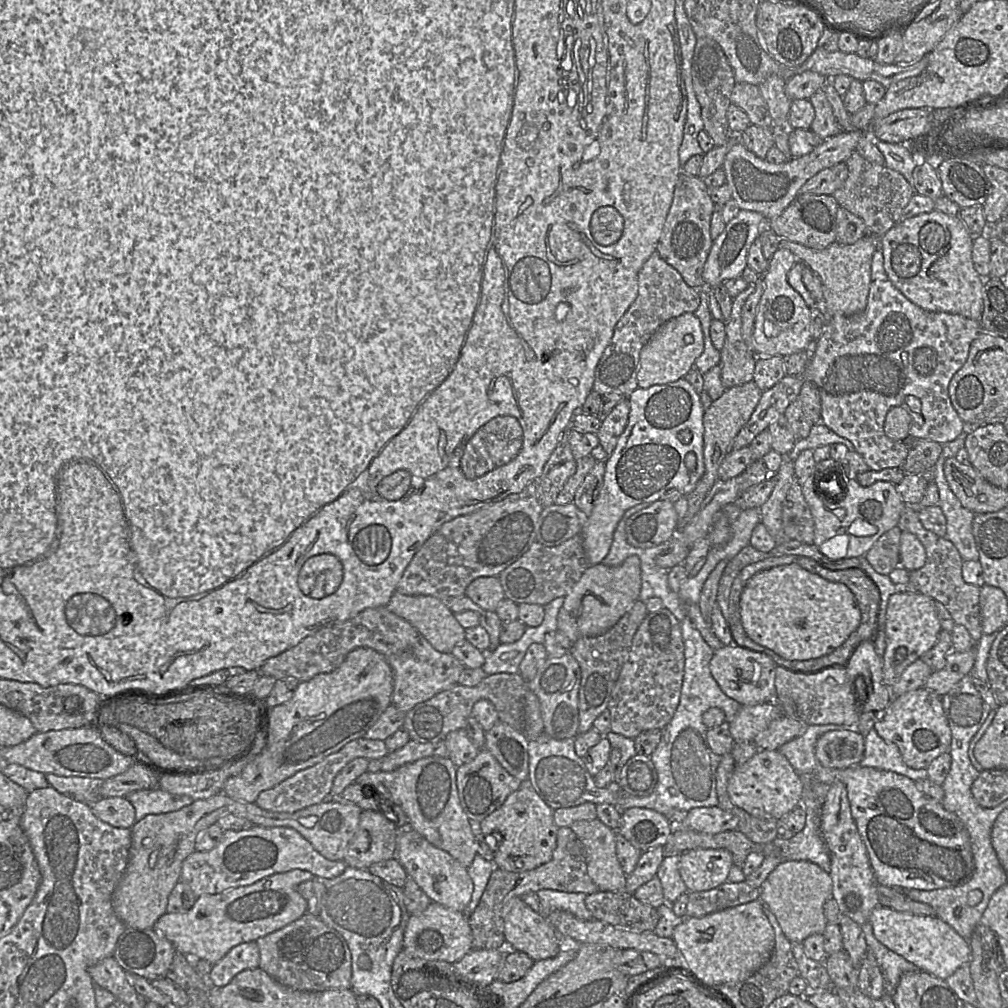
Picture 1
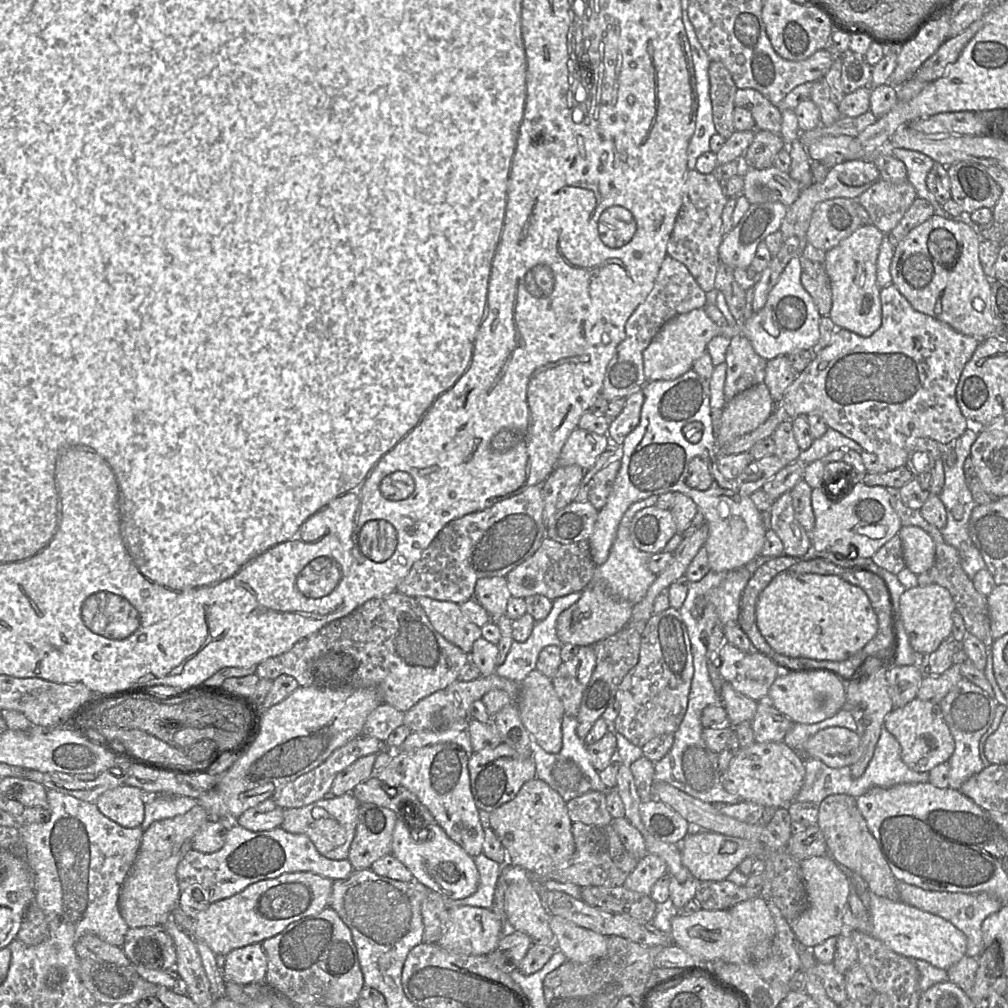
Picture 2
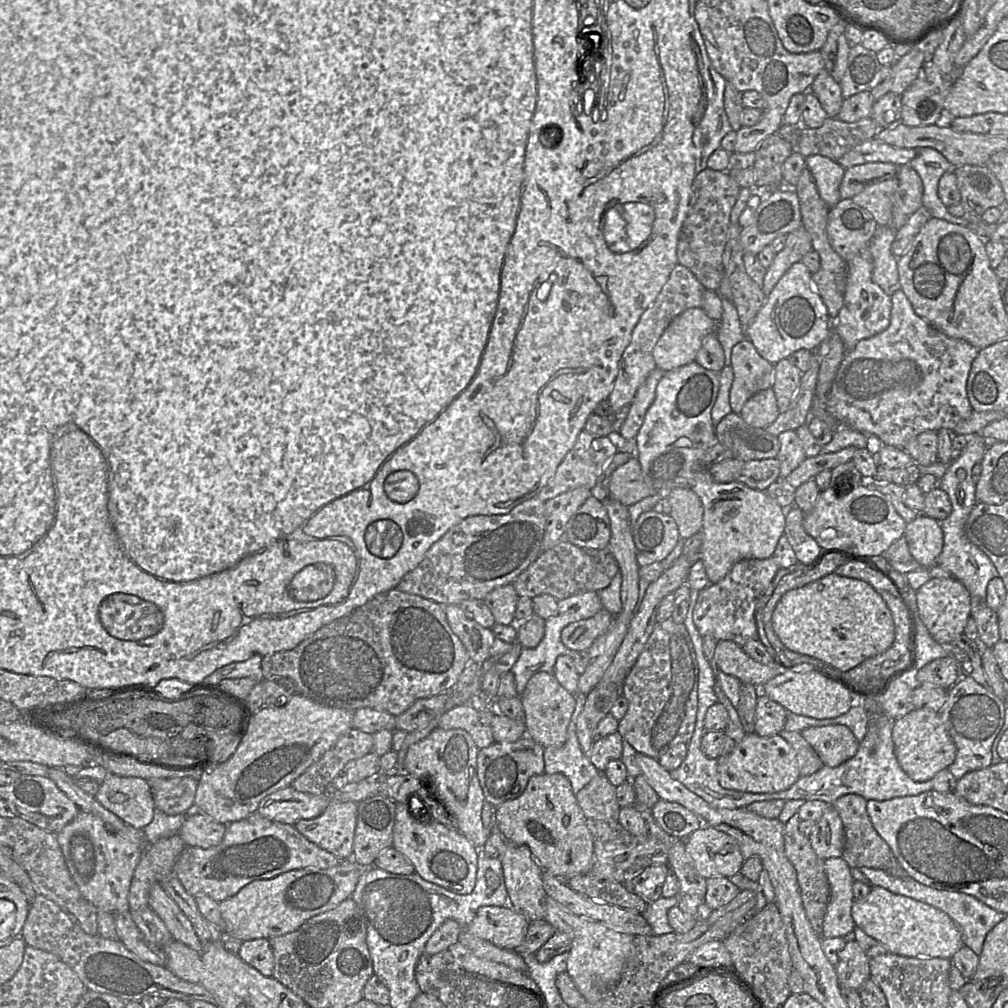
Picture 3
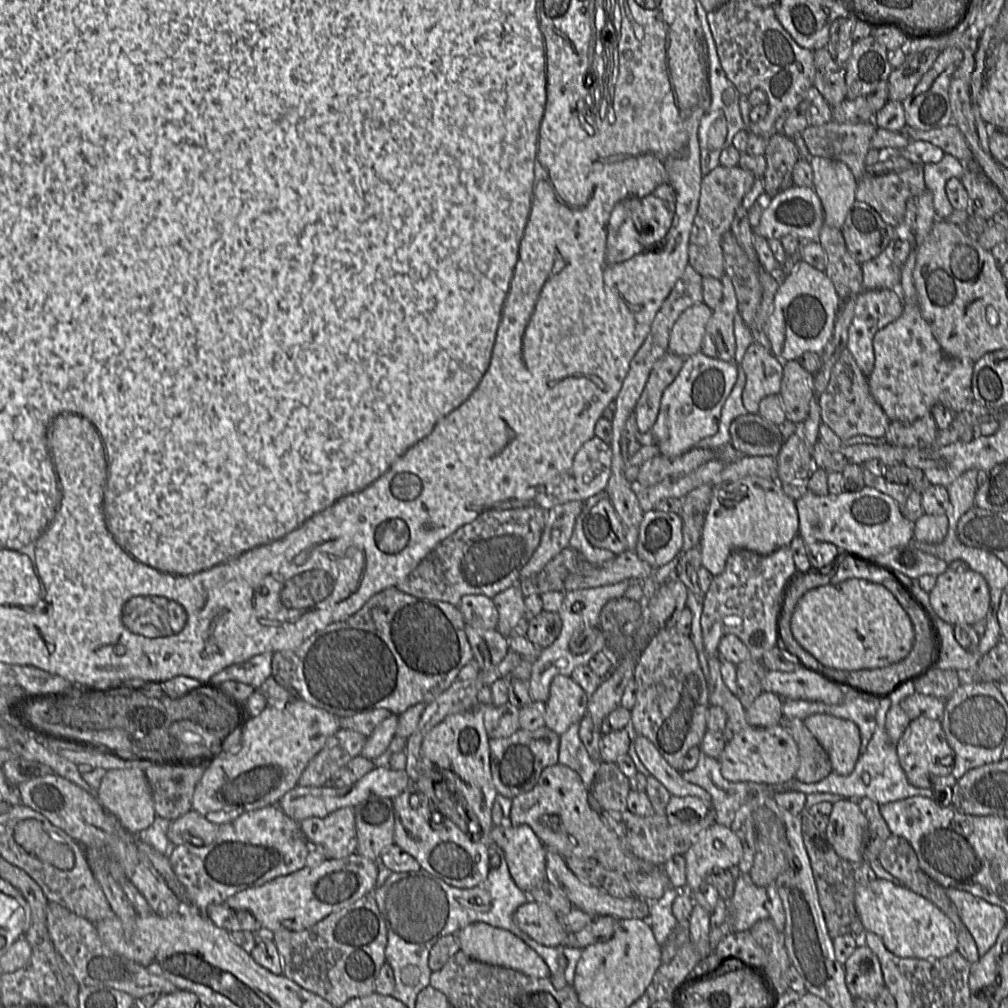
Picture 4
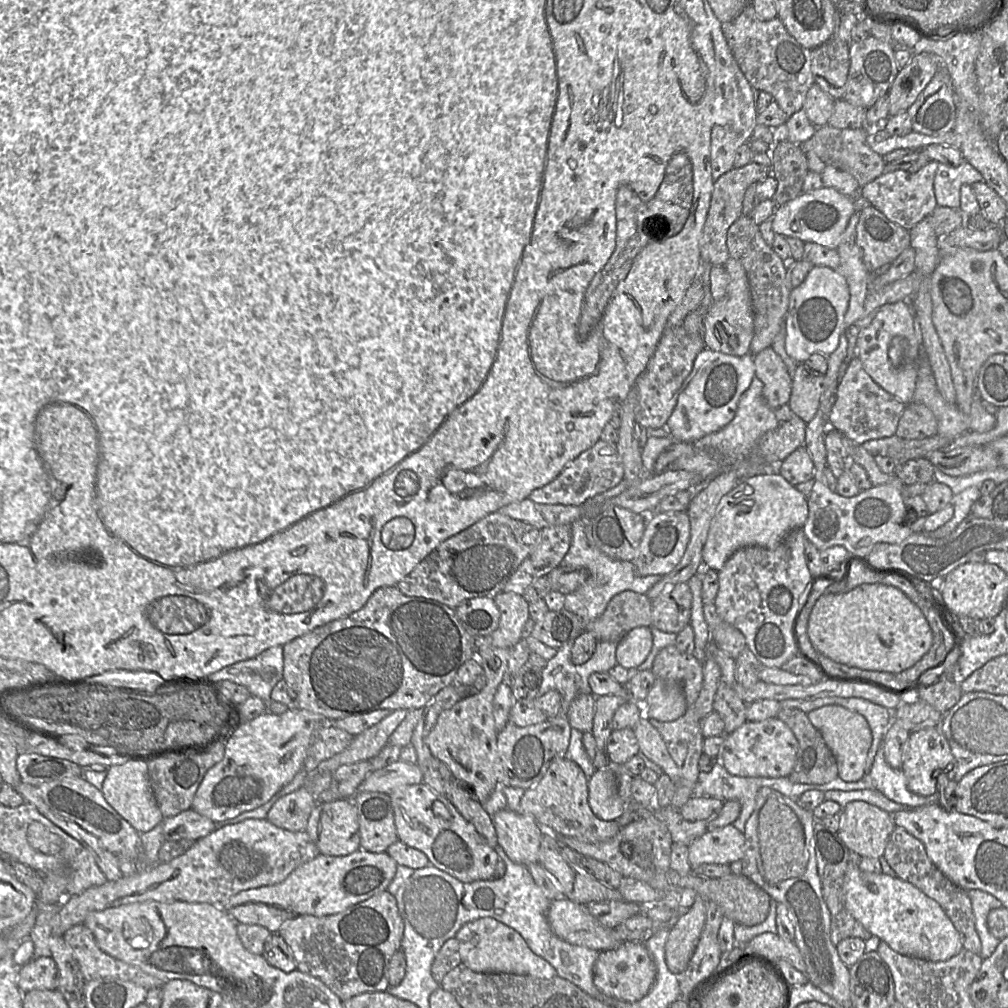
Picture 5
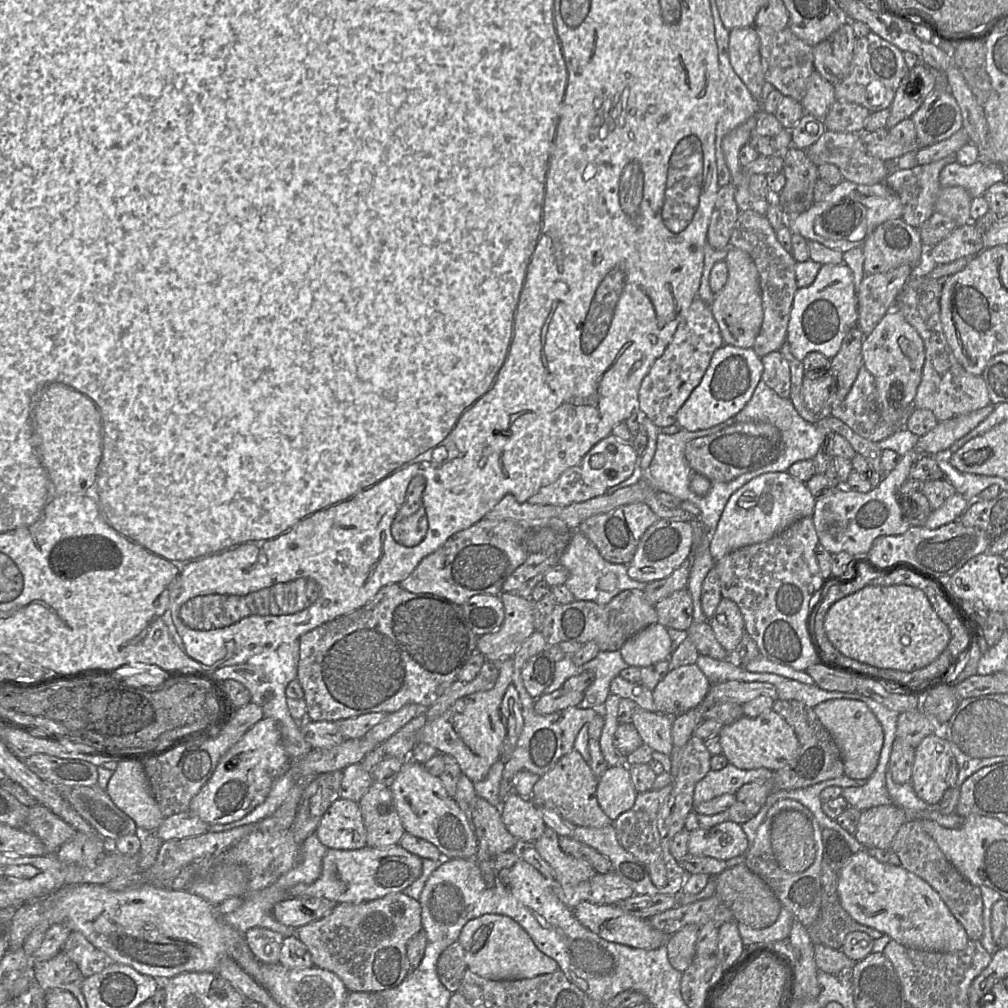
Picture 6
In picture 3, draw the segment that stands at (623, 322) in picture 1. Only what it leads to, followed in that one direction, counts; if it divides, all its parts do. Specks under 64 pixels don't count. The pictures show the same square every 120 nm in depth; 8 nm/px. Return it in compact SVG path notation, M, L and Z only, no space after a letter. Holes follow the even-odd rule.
M679 263L674 267L654 302L641 315L633 329L631 341L622 354L613 389L607 399L612 415L623 406L630 406L639 386L656 368L653 349L657 341L675 317L690 308L701 308L704 291L703 285L688 268Z

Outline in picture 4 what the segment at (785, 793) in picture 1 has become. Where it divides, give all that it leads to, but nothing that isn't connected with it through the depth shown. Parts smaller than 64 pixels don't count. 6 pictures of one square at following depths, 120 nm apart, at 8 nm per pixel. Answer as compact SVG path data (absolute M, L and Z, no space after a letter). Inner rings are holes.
M779 724L771 727L747 725L726 742L717 760L721 775L730 782L784 783L795 777L799 766L797 745Z

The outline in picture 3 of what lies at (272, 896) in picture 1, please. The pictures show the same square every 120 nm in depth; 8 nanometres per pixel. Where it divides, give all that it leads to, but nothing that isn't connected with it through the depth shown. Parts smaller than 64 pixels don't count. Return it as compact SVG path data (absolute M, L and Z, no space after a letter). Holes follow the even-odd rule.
M348 858L326 869L295 869L274 878L255 880L219 903L224 921L223 937L243 942L259 938L270 940L295 931L309 918L331 910L351 898L363 871L363 866Z

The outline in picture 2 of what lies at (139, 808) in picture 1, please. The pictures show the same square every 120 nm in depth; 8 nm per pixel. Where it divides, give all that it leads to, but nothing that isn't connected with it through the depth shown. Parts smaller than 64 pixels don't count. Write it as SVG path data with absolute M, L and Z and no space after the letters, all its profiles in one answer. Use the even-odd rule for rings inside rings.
M146 794L144 820L140 827L145 831L153 822L185 814L197 805L197 799L187 796Z

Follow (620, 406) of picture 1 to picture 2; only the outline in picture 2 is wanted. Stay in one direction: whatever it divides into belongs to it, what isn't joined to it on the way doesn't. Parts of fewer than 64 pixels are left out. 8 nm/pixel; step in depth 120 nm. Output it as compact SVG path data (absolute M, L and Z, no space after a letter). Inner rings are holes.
M639 390L626 398L625 406L621 413L609 422L606 435L611 444L621 447L625 438L639 424L644 394Z

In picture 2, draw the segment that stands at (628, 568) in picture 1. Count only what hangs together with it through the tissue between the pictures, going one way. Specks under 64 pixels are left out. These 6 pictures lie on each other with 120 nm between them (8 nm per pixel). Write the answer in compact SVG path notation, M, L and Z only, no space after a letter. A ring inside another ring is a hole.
M588 584L581 591L580 599L558 616L557 636L563 644L594 645L623 629L631 618L633 607L628 601L614 599L604 593L603 588Z

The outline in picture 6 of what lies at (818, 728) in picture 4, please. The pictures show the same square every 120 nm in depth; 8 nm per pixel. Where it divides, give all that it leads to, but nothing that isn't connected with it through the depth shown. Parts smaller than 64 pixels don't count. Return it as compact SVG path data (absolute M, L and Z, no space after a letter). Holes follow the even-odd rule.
M845 698L824 701L813 710L840 750L844 775L851 779L869 779L878 765L884 743L882 726L873 712L864 702Z

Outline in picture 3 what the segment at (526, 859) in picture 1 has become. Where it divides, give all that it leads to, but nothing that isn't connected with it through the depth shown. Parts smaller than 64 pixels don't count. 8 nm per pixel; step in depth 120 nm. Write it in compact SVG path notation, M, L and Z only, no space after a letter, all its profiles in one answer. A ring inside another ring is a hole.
M561 773L531 777L519 797L495 811L495 826L508 843L527 846L543 872L566 879L591 870L594 844L586 821L569 779Z

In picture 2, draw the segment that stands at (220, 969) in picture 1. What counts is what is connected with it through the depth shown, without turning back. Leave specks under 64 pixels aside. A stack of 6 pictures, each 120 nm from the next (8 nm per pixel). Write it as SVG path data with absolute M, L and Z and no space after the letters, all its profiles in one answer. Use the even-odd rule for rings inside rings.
M261 943L231 950L222 957L221 971L225 982L240 985L265 982L267 957Z

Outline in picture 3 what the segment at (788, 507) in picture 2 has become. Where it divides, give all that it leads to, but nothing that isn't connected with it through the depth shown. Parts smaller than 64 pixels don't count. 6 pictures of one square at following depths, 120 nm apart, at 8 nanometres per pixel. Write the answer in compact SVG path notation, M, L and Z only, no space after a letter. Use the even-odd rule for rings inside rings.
M796 505L786 510L784 535L792 546L798 562L812 565L822 556L824 550L807 534L803 526L804 513Z

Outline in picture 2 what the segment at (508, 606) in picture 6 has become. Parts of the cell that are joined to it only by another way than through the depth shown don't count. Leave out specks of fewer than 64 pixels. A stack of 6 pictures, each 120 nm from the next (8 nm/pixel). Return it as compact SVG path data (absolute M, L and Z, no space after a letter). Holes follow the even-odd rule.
M504 576L482 578L476 582L473 599L485 608L491 615L491 620L505 616L507 604L511 597Z

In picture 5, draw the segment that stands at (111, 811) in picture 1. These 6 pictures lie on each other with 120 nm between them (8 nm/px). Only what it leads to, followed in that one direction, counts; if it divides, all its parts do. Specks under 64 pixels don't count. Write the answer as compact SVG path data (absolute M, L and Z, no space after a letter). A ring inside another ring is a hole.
M126 761L109 767L101 792L108 804L139 833L152 830L164 819L151 789L148 765L145 762Z

